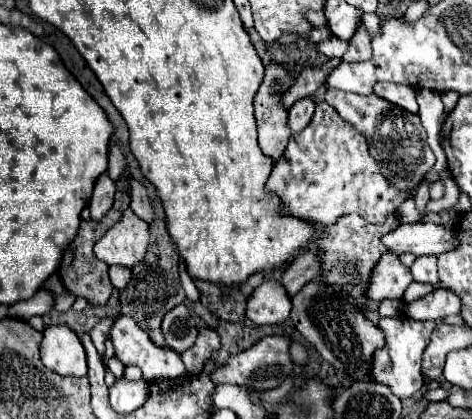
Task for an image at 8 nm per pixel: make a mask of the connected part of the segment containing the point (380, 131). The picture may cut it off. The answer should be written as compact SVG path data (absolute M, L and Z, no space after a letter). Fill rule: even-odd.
M329 89L325 93L325 101L361 135L365 135L369 143L369 153L377 163L381 165L381 175L393 183L393 187L415 195L419 183L427 177L427 173L433 169L435 155L431 147L427 145L427 133L419 121L417 115L409 111L401 111L401 107L393 107L389 101L377 97L375 93L371 95L355 95L355 93L345 93L337 89Z

